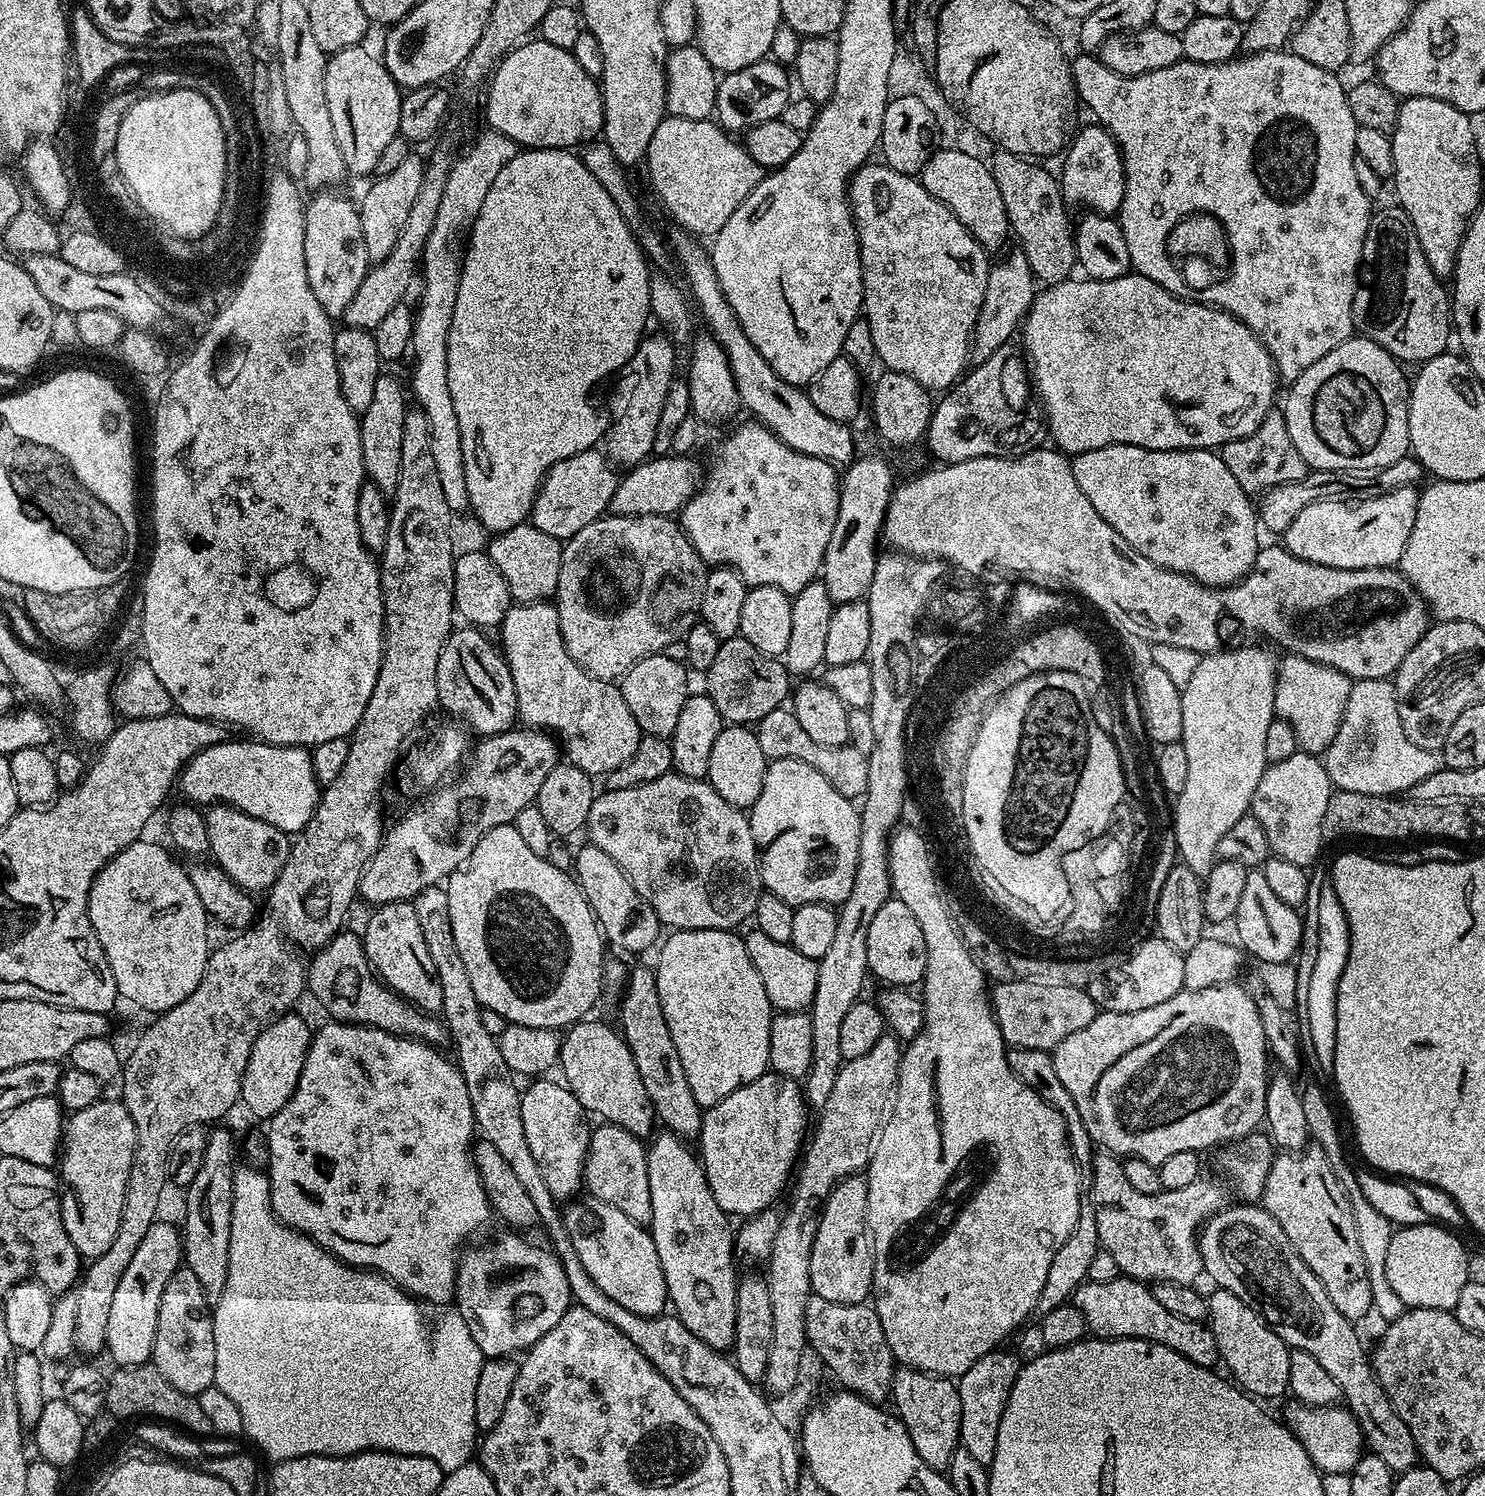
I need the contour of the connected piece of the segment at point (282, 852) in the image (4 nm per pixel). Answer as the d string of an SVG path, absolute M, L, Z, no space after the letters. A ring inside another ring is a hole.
M216 804L206 812L208 822L208 852L211 859L230 877L235 884L249 893L267 893L272 883L280 876L290 851L289 833L262 822L250 814L231 808L228 804Z

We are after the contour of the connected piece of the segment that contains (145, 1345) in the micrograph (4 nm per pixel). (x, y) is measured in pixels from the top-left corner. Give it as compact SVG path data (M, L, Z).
M157 1222L150 1226L146 1238L142 1238L118 1290L114 1293L114 1302L110 1309L110 1319L106 1326L106 1352L112 1355L113 1365L133 1368L147 1364L152 1359L152 1347L158 1326L158 1306L162 1306L162 1294L166 1282L182 1266L184 1245L182 1232L172 1224Z

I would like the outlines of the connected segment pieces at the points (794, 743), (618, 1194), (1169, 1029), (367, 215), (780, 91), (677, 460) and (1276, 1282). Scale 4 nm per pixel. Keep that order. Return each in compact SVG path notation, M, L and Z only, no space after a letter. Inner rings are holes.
M781 706L770 710L766 718L762 718L754 725L754 731L758 738L758 746L762 746L762 754L768 761L806 762L806 766L814 766L814 770L818 770L818 774L822 774L822 778L826 778L826 782L830 782L830 786L834 786L834 790L838 790L842 798L853 802L859 801L867 792L870 782L870 766L868 757L862 754L862 750L858 750L851 742L842 746L822 746L818 742L813 742L807 736L806 730L802 730L791 707Z
M604 1122L601 1125L601 1128L591 1129L588 1157L584 1163L584 1184L592 1191L589 1192L591 1199L622 1210L622 1214L626 1214L626 1218L634 1218L634 1222L651 1225L650 1174L645 1141L616 1124Z
M1236 982L1213 984L1210 990L1181 990L1174 994L1172 1000L1158 1002L1156 1008L1150 1010L1138 1010L1131 1014L1098 1014L1090 1026L1086 1026L1083 1032L1070 1034L1068 1040L1060 1043L1060 1047L1052 1052L1054 1070L1058 1070L1058 1078L1062 1086L1066 1086L1066 1094L1074 1098L1078 1106L1078 1114L1086 1122L1086 1130L1092 1136L1093 1145L1100 1144L1105 1153L1115 1154L1120 1158L1135 1158L1148 1160L1151 1164L1159 1166L1166 1158L1178 1154L1182 1150L1203 1153L1204 1148L1211 1144L1227 1146L1237 1138L1248 1136L1253 1130L1259 1129L1262 1124L1262 1113L1266 1106L1266 1090L1270 1079L1268 1062L1270 1055L1266 1034L1260 1029L1258 1010L1253 1007L1251 994Z
M409 154L406 162L398 165L392 173L373 179L364 201L359 201L362 238L366 238L369 261L384 260L390 254L390 250L394 250L394 242L398 242L398 234L402 234L402 226L406 226L410 206L414 206L414 198L418 198L418 189L422 187L424 165L423 159L419 160L416 154Z
M771 58L754 62L737 72L727 73L716 85L715 119L725 132L736 134L736 126L757 128L762 122L783 117L784 107L790 99L788 80L790 84L789 69Z
M687 455L656 456L629 468L619 477L608 512L613 516L675 517L702 483L702 468Z
M1240 1202L1223 1208L1215 1216L1208 1217L1199 1233L1200 1253L1204 1272L1213 1280L1216 1288L1238 1294L1242 1302L1252 1304L1282 1338L1289 1349L1306 1350L1338 1382L1343 1399L1353 1416L1360 1423L1360 1433L1371 1455L1382 1458L1394 1474L1408 1472L1417 1467L1416 1443L1406 1422L1396 1413L1392 1399L1382 1390L1376 1373L1372 1370L1369 1353L1355 1332L1353 1321L1347 1320L1330 1302L1330 1294L1322 1282L1302 1262L1294 1250L1290 1238L1278 1226L1278 1222L1262 1206L1252 1202Z

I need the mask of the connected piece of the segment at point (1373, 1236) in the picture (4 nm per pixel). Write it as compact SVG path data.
M1312 1084L1308 1089L1303 1089L1300 1101L1302 1110L1306 1114L1306 1126L1308 1135L1326 1154L1338 1182L1344 1187L1344 1192L1348 1196L1348 1201L1354 1214L1354 1226L1358 1230L1358 1246L1362 1246L1362 1258L1366 1258L1366 1270L1370 1278L1370 1294L1372 1295L1372 1306L1375 1315L1380 1315L1384 1322L1391 1322L1401 1316L1406 1310L1402 1298L1394 1294L1394 1286L1390 1286L1390 1278L1386 1278L1386 1250L1390 1250L1390 1238L1394 1231L1394 1225L1391 1221L1384 1224L1387 1220L1384 1217L1380 1220L1382 1214L1370 1206L1366 1200L1362 1189L1356 1181L1356 1172L1354 1168L1348 1165L1348 1160L1344 1157L1344 1144L1340 1141L1340 1124L1336 1121L1336 1112L1332 1109L1330 1101L1324 1097L1324 1092L1318 1085Z

